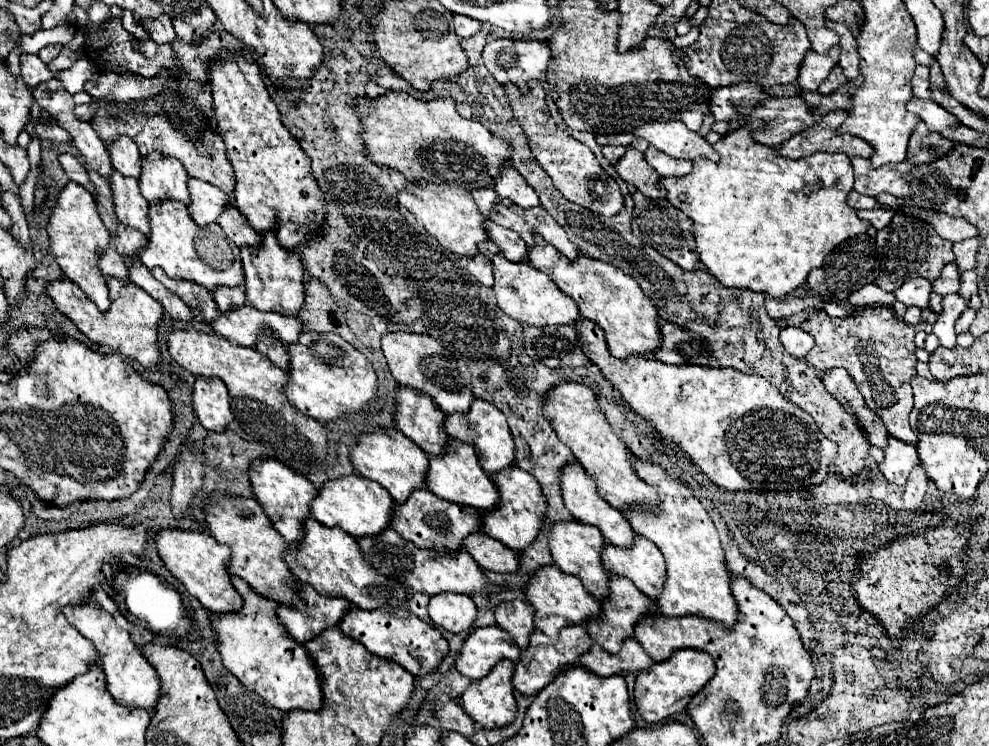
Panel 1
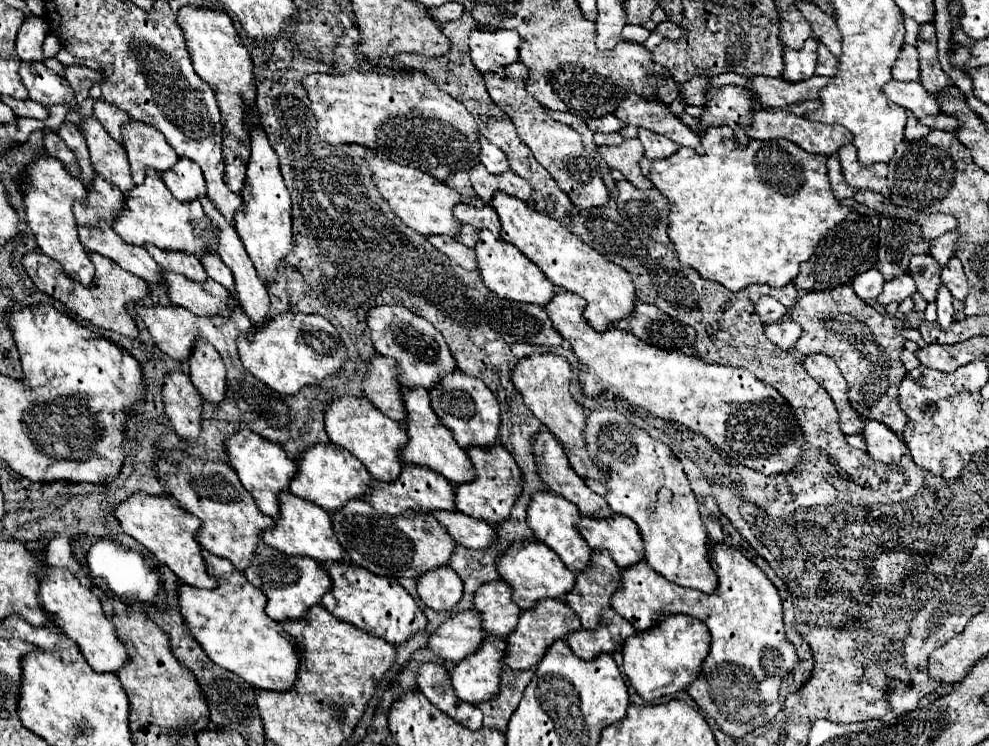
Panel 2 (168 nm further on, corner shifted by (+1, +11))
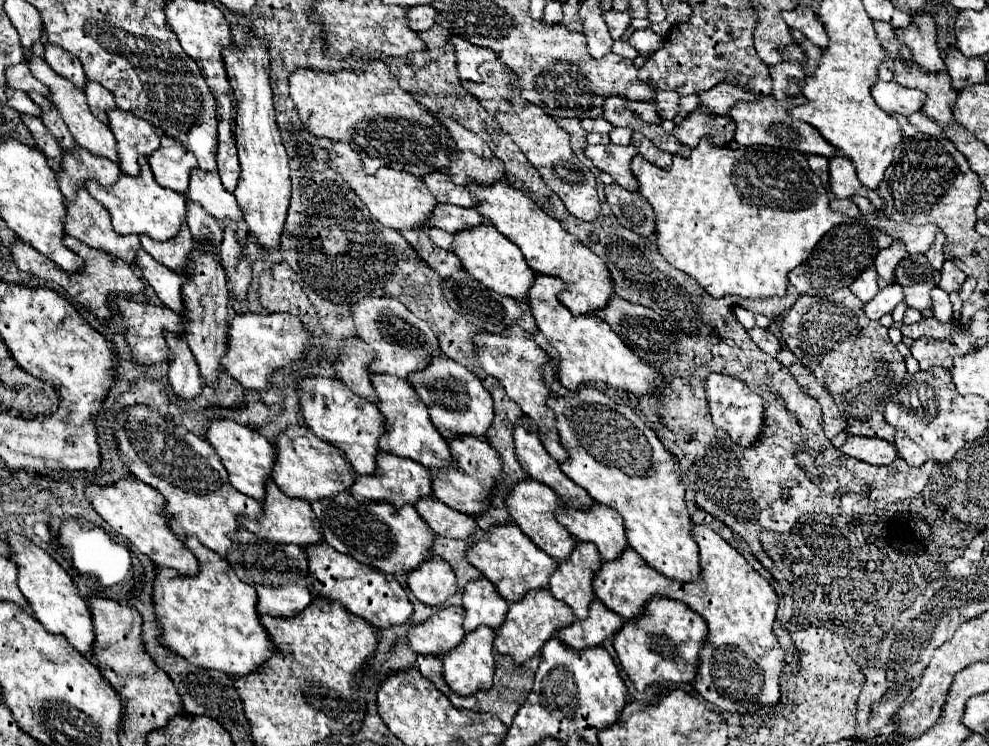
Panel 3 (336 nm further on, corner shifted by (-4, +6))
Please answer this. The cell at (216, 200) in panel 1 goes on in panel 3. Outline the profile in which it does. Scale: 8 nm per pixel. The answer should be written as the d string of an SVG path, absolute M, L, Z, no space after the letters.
M163 136L159 150L149 156L149 166L161 186L171 188L175 192L187 192L191 172L193 168L197 168L197 160L179 142L173 142L173 138Z

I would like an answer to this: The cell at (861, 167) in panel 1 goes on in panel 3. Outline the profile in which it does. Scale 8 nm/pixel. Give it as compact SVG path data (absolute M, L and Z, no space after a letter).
M833 156L829 160L829 174L831 174L831 192L835 194L835 198L851 198L855 194L861 194L869 198L873 206L879 206L879 208L885 206L885 200L879 196L877 190L869 190L861 186L851 158Z

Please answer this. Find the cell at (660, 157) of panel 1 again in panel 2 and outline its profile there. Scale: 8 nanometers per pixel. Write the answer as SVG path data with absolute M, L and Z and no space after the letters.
M638 129L638 139L644 145L646 159L666 159L678 149L674 141L668 141L666 137L660 137L658 133L652 133L648 129Z

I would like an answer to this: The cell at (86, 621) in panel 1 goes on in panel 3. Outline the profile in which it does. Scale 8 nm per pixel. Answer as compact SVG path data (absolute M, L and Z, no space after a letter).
M9 534L9 546L15 550L15 562L19 568L19 590L31 604L33 616L49 630L51 634L61 634L67 638L67 642L83 656L91 658L95 650L95 636L93 636L93 618L91 618L91 608L87 606L87 600L81 596L79 588L71 580L71 576L39 546L35 546L31 540L19 536L19 534Z

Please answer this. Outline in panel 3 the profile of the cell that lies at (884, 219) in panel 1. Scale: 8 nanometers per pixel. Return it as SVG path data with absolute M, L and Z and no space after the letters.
M833 198L833 200L829 202L829 206L831 206L833 210L837 210L837 212L843 212L845 216L849 216L850 218L857 218L857 216L861 214L851 198L845 198L845 200L837 200L837 198Z

